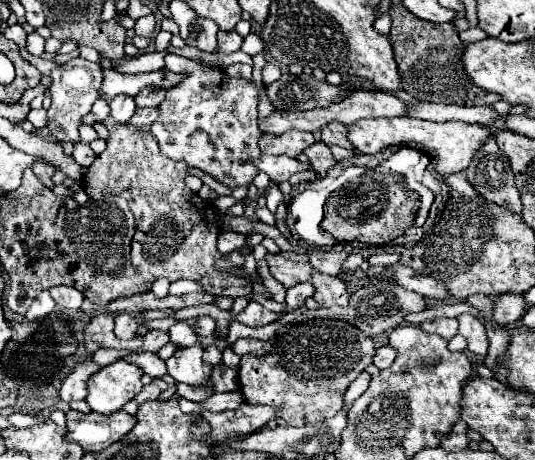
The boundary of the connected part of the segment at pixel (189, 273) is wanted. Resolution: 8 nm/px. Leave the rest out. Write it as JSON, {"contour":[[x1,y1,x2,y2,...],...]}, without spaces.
{"contour":[[137,107,135,115,127,123,119,123,113,117,103,121,103,125,109,129,107,149,97,155,87,169,83,189,95,201,117,193,117,196,131,203,131,211,137,221,131,241,131,257,135,257,137,269,159,269,159,277,169,281,193,279,205,287,205,293,215,297,245,297,253,291,251,281,219,271,215,263,225,257,241,269,249,249,243,247,227,255,217,249,217,213,205,199,187,189,185,177,189,175,189,167,185,163,171,161,159,151,149,129,157,119,157,113,157,109]]}

